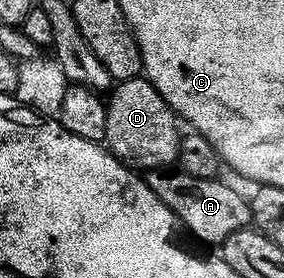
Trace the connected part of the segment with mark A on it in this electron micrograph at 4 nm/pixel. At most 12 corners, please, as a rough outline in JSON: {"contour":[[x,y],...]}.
{"contour":[[168,168],[144,179],[179,225],[221,246],[251,227],[225,179]]}

